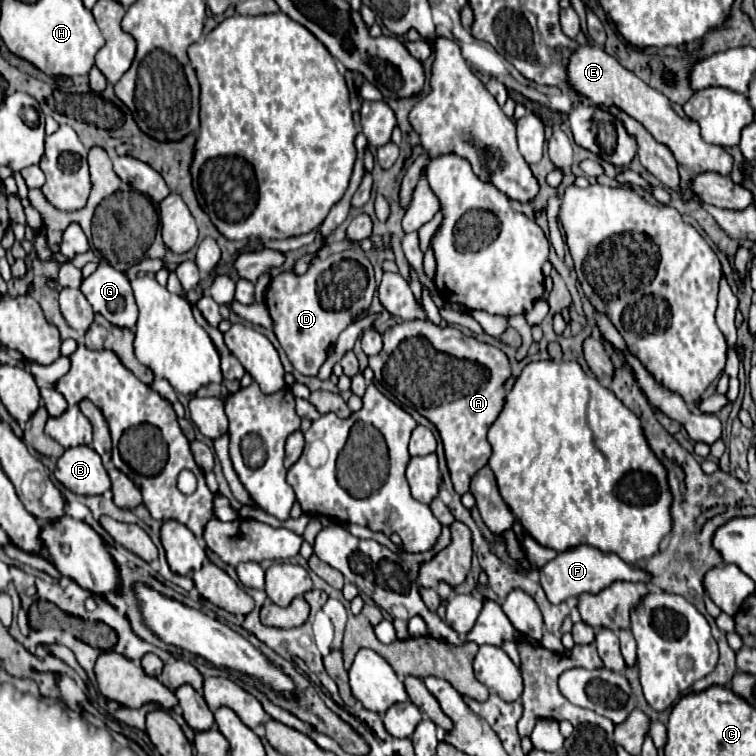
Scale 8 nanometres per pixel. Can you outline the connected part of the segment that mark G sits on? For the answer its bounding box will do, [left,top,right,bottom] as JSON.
[80,262,138,328]

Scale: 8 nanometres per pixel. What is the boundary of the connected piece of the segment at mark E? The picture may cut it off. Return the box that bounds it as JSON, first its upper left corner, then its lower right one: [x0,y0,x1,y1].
[568,46,732,176]

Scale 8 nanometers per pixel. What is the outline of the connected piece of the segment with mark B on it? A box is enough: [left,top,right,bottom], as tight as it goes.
[54,446,110,496]

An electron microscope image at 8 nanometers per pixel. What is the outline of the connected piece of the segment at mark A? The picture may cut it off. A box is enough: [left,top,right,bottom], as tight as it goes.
[368,320,512,494]

